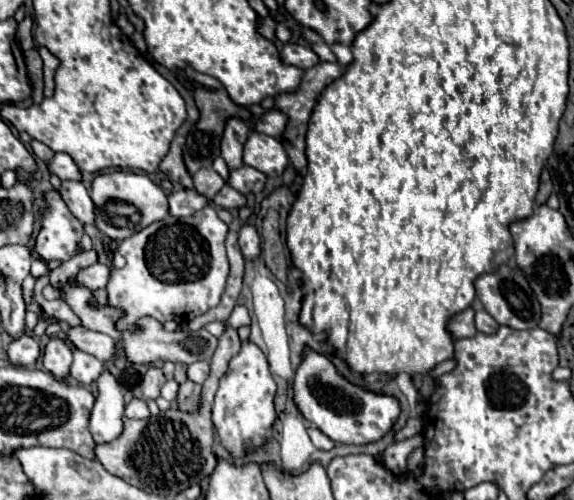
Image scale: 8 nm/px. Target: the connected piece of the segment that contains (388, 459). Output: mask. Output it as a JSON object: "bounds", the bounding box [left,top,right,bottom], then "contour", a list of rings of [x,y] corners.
{"bounds":[385,434,423,474],"contour":[[[415,434],[411,438],[405,440],[397,440],[393,442],[385,452],[385,466],[393,472],[393,474],[405,474],[407,472],[407,456],[415,450],[423,446],[423,436]]]}

